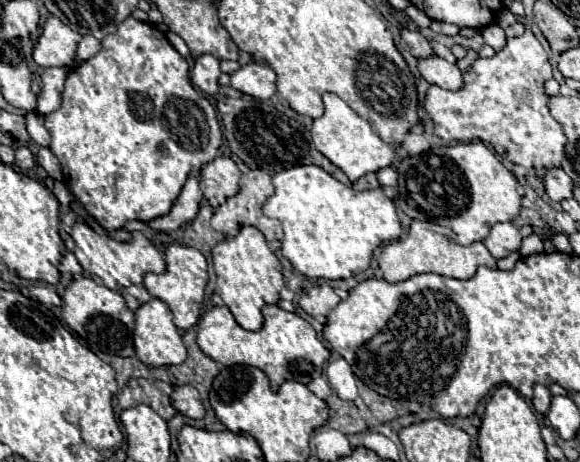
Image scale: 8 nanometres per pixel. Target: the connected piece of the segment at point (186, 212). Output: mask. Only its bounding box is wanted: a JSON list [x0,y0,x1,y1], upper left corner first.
[149,172,203,232]

